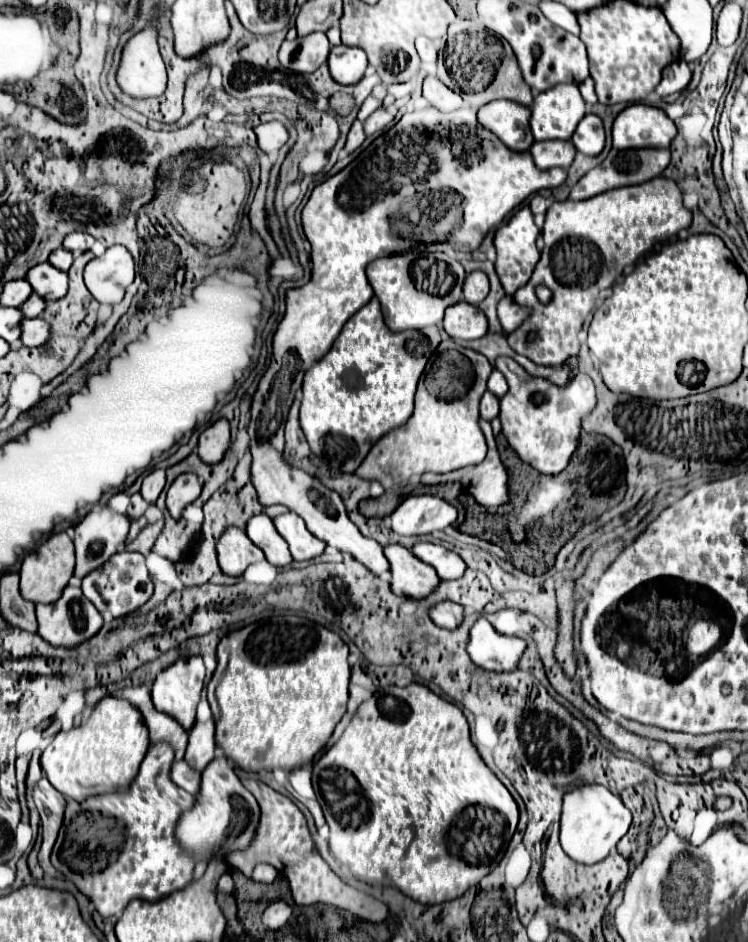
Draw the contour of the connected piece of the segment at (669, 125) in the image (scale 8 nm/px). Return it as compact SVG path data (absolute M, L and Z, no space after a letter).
M630 105L612 125L612 141L616 149L670 147L676 137L676 125L658 107Z

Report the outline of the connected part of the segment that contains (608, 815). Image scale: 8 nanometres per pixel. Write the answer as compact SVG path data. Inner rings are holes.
M602 785L578 787L564 795L562 807L562 827L560 827L560 845L564 853L582 865L592 865L610 855L616 843L626 835L632 815L624 807L618 795L612 795Z

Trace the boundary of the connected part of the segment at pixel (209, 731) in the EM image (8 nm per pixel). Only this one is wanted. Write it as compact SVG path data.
M212 719L208 721L198 721L190 729L190 739L188 739L188 749L186 749L186 763L190 767L202 771L210 759L214 759L214 723Z

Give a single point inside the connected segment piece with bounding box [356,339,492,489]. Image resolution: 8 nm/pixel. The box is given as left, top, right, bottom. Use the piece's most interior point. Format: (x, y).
(442, 435)

